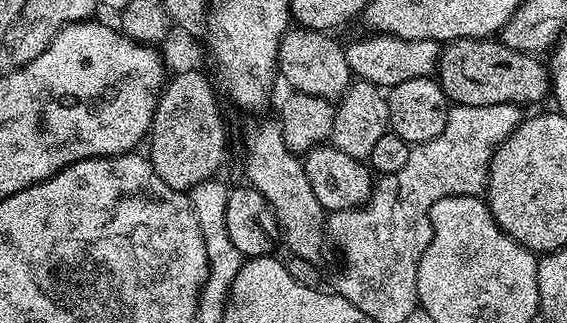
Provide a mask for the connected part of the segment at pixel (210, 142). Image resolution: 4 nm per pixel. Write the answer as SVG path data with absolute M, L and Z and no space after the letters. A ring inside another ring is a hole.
M202 72L173 73L163 87L148 133L148 159L172 190L189 193L191 188L219 175L218 167L226 156L226 128L217 104L214 90Z

